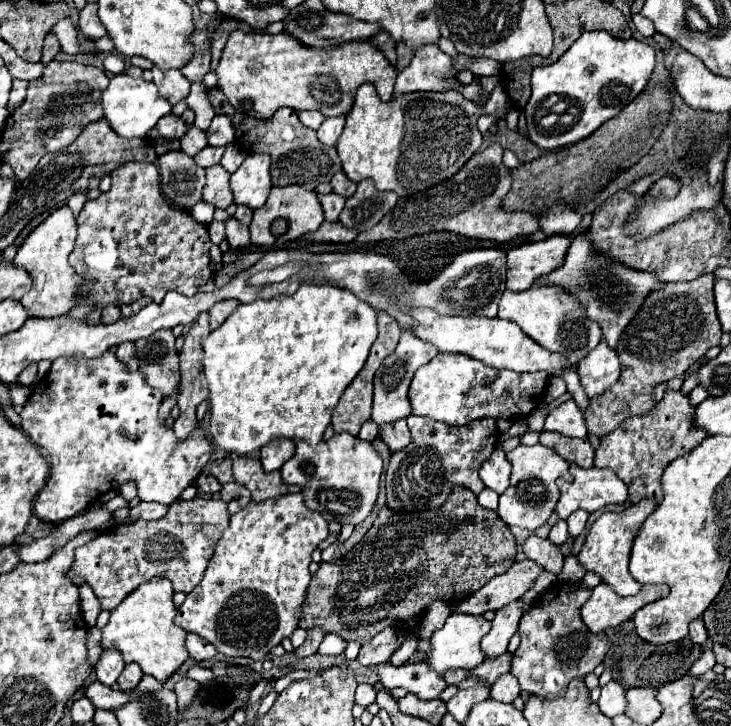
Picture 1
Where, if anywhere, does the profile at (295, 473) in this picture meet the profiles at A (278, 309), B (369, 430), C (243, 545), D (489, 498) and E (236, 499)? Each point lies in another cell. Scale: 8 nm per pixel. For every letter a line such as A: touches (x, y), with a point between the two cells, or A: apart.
A: touches (308, 442)
B: touches (363, 439)
C: touches (313, 509)
D: apart
E: apart

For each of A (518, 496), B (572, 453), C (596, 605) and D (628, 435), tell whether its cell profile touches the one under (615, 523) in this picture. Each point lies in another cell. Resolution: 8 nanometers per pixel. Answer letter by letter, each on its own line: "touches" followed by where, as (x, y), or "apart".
A: apart
B: apart
C: touches (618, 593)
D: touches (646, 498)

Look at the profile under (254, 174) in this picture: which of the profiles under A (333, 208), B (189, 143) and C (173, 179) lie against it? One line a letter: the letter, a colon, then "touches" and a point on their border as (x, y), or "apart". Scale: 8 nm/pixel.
A: apart
B: apart
C: apart

